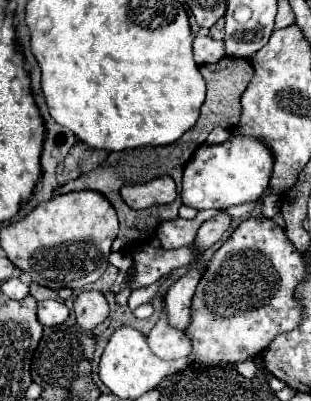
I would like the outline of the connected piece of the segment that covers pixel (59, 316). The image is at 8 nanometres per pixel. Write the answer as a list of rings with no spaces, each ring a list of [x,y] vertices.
[[[56,300],[38,302],[38,320],[44,326],[58,326],[68,318],[68,314],[70,312],[68,312],[66,304],[62,304],[62,302],[56,302]]]

